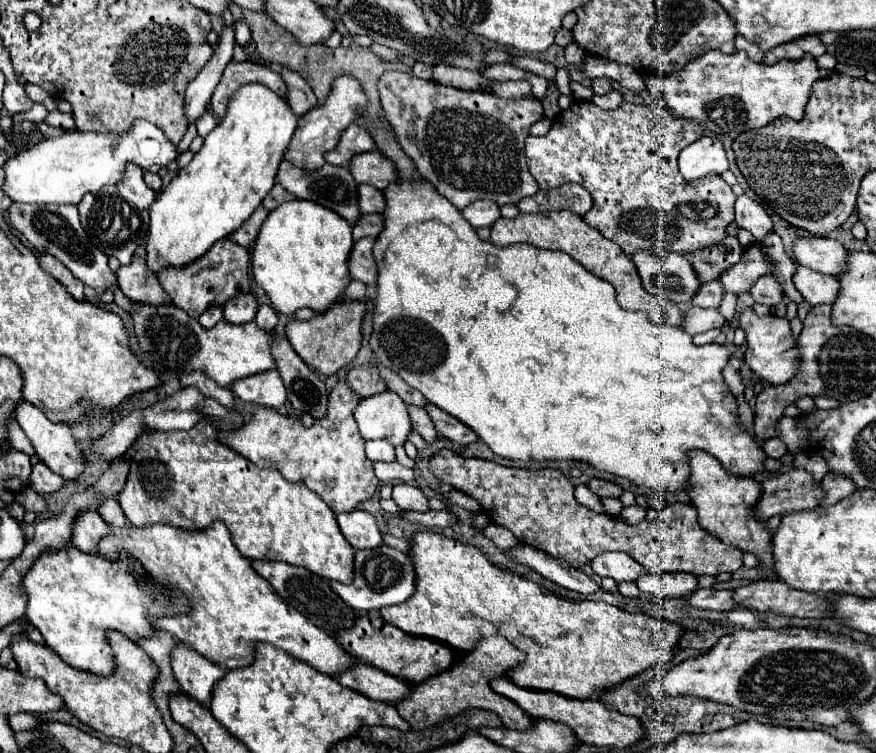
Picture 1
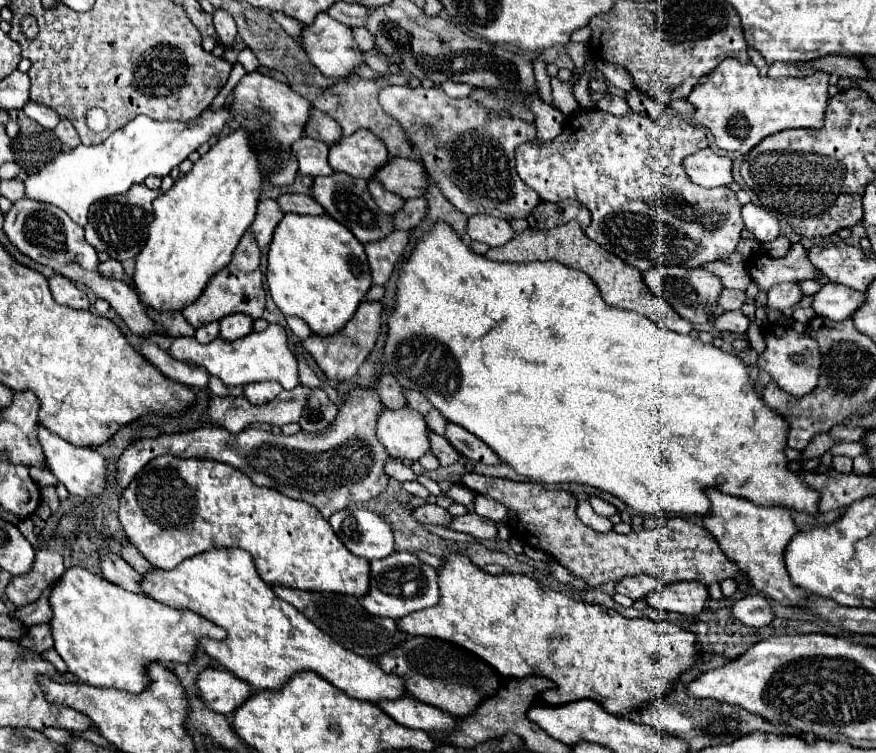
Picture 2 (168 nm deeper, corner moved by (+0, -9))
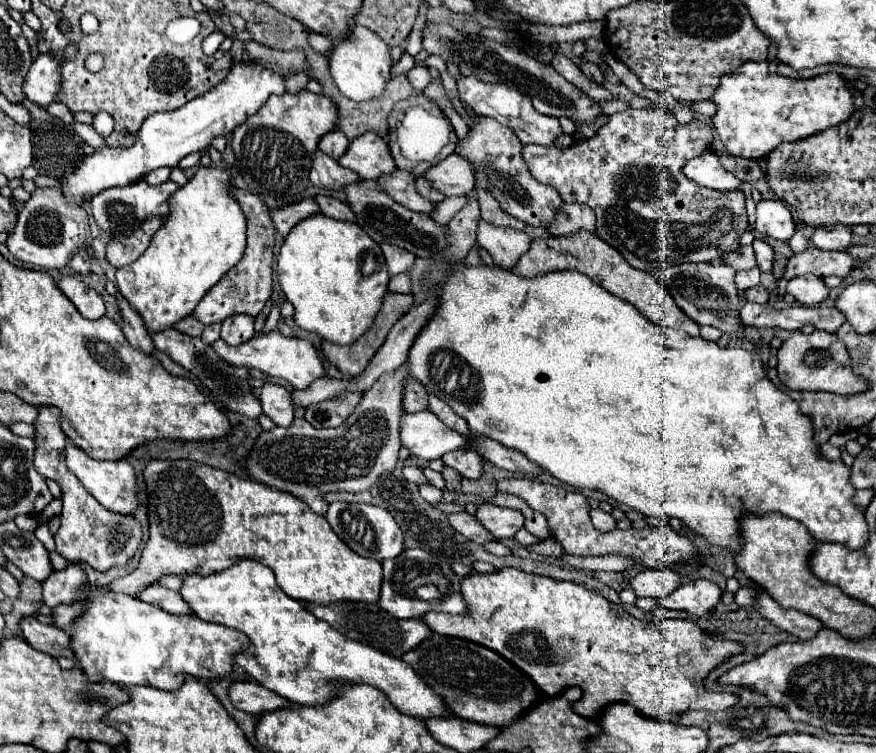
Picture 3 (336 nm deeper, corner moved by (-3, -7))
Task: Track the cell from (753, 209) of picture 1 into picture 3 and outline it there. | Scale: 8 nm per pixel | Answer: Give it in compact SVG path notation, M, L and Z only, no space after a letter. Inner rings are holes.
M760 201L756 205L756 231L778 241L788 241L796 231L796 221L782 201Z

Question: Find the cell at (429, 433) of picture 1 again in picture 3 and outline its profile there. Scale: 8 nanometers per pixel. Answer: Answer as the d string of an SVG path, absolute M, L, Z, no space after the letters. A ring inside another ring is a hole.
M466 451L466 453L446 453L446 457L442 457L442 461L448 467L456 469L466 479L478 479L482 475L484 459L478 453L474 453L474 451Z

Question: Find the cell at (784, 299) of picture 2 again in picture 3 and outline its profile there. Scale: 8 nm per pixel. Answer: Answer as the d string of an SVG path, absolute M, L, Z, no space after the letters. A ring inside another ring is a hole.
M802 275L802 277L794 277L788 281L786 287L788 293L794 295L794 299L804 305L804 307L812 307L818 305L822 301L828 299L830 289L826 287L824 279L818 275Z

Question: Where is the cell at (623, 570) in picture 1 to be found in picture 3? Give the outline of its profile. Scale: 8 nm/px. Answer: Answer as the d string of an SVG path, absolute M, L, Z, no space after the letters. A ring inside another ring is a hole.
M666 567L644 569L630 579L630 587L636 591L638 597L654 597L654 599L662 599L674 593L674 589L678 589L680 585L682 585L682 577Z

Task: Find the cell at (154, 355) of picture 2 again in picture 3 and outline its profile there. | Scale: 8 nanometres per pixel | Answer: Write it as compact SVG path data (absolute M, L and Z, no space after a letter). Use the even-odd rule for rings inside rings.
M120 293L116 295L116 301L118 301L120 313L122 313L122 331L128 339L128 343L144 353L152 353L154 345L152 345L152 339L148 335L148 329L144 327L142 317L132 309L132 305Z

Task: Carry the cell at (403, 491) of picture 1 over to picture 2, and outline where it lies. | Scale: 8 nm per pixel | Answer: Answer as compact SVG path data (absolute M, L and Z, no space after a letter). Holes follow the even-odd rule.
M421 505L417 509L413 509L413 519L417 519L419 523L433 523L433 525L447 525L451 521L451 515L447 513L447 509L439 507L439 505Z

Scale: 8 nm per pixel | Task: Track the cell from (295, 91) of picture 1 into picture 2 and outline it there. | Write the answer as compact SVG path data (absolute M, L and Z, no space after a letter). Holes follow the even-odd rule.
M311 109L309 121L305 125L305 135L323 139L329 145L333 145L335 141L339 141L341 131L339 131L339 125L335 123L335 119L331 119L329 115L325 115L325 113L317 111L317 109Z

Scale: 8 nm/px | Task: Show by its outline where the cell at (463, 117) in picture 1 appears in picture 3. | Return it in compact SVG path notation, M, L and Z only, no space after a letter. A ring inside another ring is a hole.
M478 117L478 121L474 121L474 129L468 133L468 137L458 141L456 153L460 153L462 157L466 157L468 161L474 163L476 177L478 177L476 185L490 189L508 215L512 215L532 227L548 227L554 221L554 217L564 201L554 187L542 185L540 181L536 181L530 175L530 171L522 159L522 143L506 125L502 125L494 119L488 119L488 117Z

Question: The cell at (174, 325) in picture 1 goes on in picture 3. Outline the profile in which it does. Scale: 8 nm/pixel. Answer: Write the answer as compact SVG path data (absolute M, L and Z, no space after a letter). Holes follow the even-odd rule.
M272 331L268 335L252 337L250 341L242 343L242 345L236 345L236 347L232 347L232 345L224 343L222 339L218 339L212 347L216 349L216 353L224 361L234 363L234 365L246 365L250 369L258 369L266 377L280 377L296 389L308 389L316 379L326 375L322 359L318 357L318 351L314 349L314 345L308 339L284 337L280 331Z

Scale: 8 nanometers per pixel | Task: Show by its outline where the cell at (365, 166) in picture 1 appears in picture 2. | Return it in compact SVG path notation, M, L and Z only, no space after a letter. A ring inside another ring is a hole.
M389 159L383 167L379 167L379 171L375 171L373 179L401 199L423 197L427 187L425 169L413 159Z

